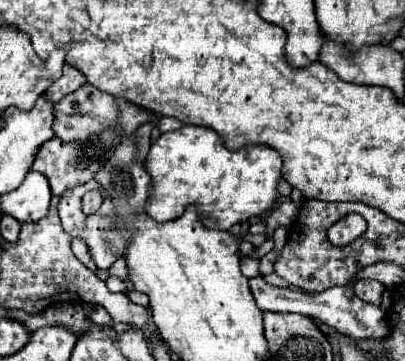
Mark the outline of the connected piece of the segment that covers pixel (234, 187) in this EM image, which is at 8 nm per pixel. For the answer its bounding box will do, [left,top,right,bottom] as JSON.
[146,126,282,230]

